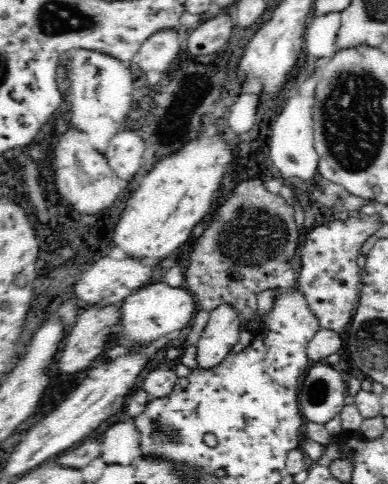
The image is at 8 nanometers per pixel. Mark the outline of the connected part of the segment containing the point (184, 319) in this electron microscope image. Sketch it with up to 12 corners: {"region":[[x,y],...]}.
{"region":[[150,282],[124,299],[120,325],[148,345],[195,318],[184,286]]}

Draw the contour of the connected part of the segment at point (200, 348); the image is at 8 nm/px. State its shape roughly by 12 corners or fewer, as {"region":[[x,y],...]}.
{"region":[[210,311],[197,342],[198,367],[220,364],[240,342],[240,311]]}

